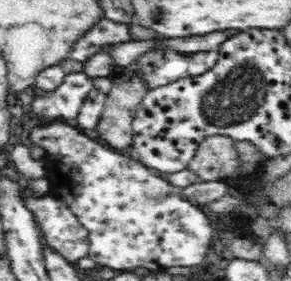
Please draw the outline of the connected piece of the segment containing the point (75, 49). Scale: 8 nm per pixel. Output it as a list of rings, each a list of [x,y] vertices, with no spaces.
[[[101,18],[95,22],[95,26],[85,30],[85,34],[73,42],[67,59],[83,62],[93,51],[106,49],[107,44],[131,41],[143,41],[135,40],[131,36],[131,22],[115,22]]]

